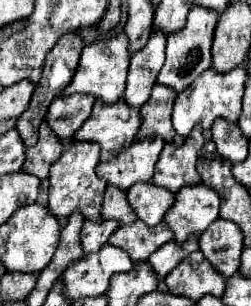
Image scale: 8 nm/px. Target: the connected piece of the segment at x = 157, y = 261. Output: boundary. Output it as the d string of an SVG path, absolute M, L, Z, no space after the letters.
M191 235L191 239L187 239L187 243L183 243L183 245L169 241L163 247L159 247L159 251L155 251L155 255L151 255L149 263L151 263L153 271L157 273L159 281L163 281L171 269L175 269L189 253L193 253L197 249L199 249L199 235Z

